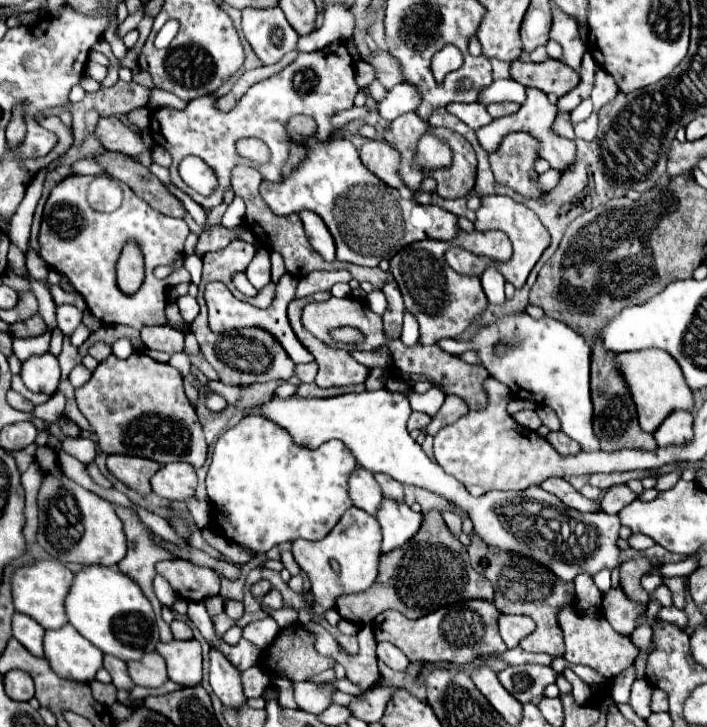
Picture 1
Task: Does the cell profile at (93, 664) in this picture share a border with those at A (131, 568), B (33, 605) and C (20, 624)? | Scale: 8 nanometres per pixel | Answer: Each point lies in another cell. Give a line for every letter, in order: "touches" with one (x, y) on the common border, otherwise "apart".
A: apart
B: touches (58, 628)
C: touches (42, 644)

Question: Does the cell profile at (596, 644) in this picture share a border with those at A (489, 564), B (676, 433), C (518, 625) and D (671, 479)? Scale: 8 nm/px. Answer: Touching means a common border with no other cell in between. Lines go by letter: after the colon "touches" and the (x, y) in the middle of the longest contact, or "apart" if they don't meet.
A: touches (560, 626)
B: apart
C: apart
D: apart

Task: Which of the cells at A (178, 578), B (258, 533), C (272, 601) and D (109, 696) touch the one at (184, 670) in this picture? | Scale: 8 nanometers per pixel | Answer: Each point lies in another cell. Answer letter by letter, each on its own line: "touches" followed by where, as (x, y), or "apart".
A: apart
B: apart
C: apart
D: apart

